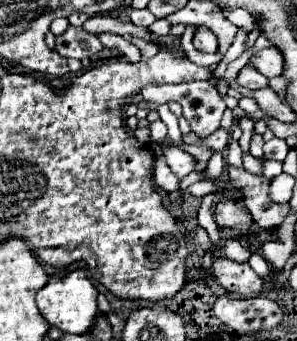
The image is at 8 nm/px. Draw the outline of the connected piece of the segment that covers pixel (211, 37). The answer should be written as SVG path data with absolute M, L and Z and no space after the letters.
M197 27L195 35L193 35L193 45L197 51L215 53L217 51L217 37L215 37L215 33L211 33L211 29Z

